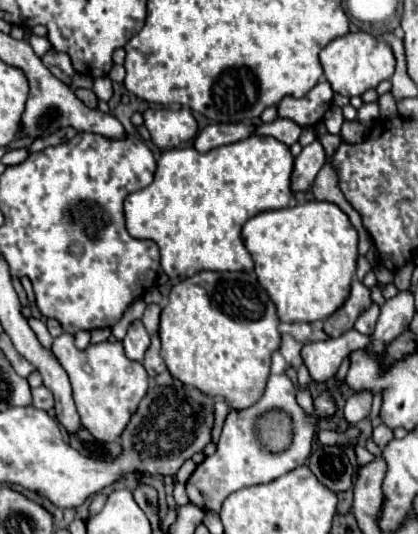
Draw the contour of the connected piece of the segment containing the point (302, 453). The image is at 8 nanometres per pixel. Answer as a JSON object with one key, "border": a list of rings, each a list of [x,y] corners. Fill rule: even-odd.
{"border":[[[270,375],[260,401],[256,401],[252,407],[242,409],[242,411],[230,409],[230,413],[224,421],[224,427],[222,427],[222,435],[220,435],[216,453],[212,457],[206,457],[196,467],[196,471],[190,475],[190,479],[186,481],[186,493],[188,493],[190,503],[204,511],[220,513],[220,507],[230,493],[234,493],[242,487],[248,487],[248,485],[270,483],[270,481],[282,477],[284,473],[304,465],[312,451],[312,441],[316,437],[318,423],[324,419],[330,419],[336,411],[338,411],[338,403],[336,403],[334,395],[326,389],[318,397],[314,397],[314,415],[308,415],[296,403],[296,389],[294,389],[292,381],[286,375]],[[274,407],[284,409],[286,413],[290,413],[294,417],[294,439],[292,439],[292,445],[284,453],[270,453],[270,451],[262,449],[254,435],[258,415],[262,415],[264,411],[274,409]]]}

